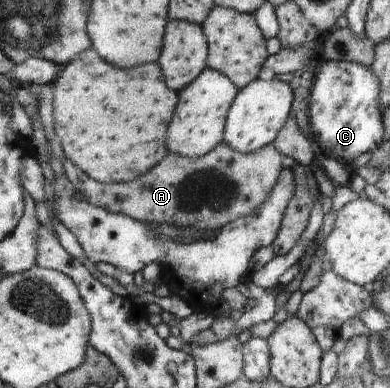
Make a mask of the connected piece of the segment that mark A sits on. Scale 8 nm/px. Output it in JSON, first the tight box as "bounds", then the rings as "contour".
{"bounds":[61,141,282,231],"contour":[[[222,141],[202,157],[186,157],[186,155],[168,153],[164,160],[161,160],[156,167],[150,169],[136,180],[126,183],[102,183],[85,174],[82,168],[68,161],[66,156],[61,162],[64,168],[64,175],[74,185],[74,192],[86,195],[88,202],[98,207],[104,207],[117,214],[126,214],[136,221],[145,221],[162,225],[175,225],[176,227],[198,227],[198,229],[210,229],[217,231],[224,228],[230,221],[237,220],[244,215],[254,214],[254,211],[268,199],[272,187],[278,183],[282,173],[281,151],[272,143],[258,149],[256,153],[240,153],[234,150],[229,143]]]}

